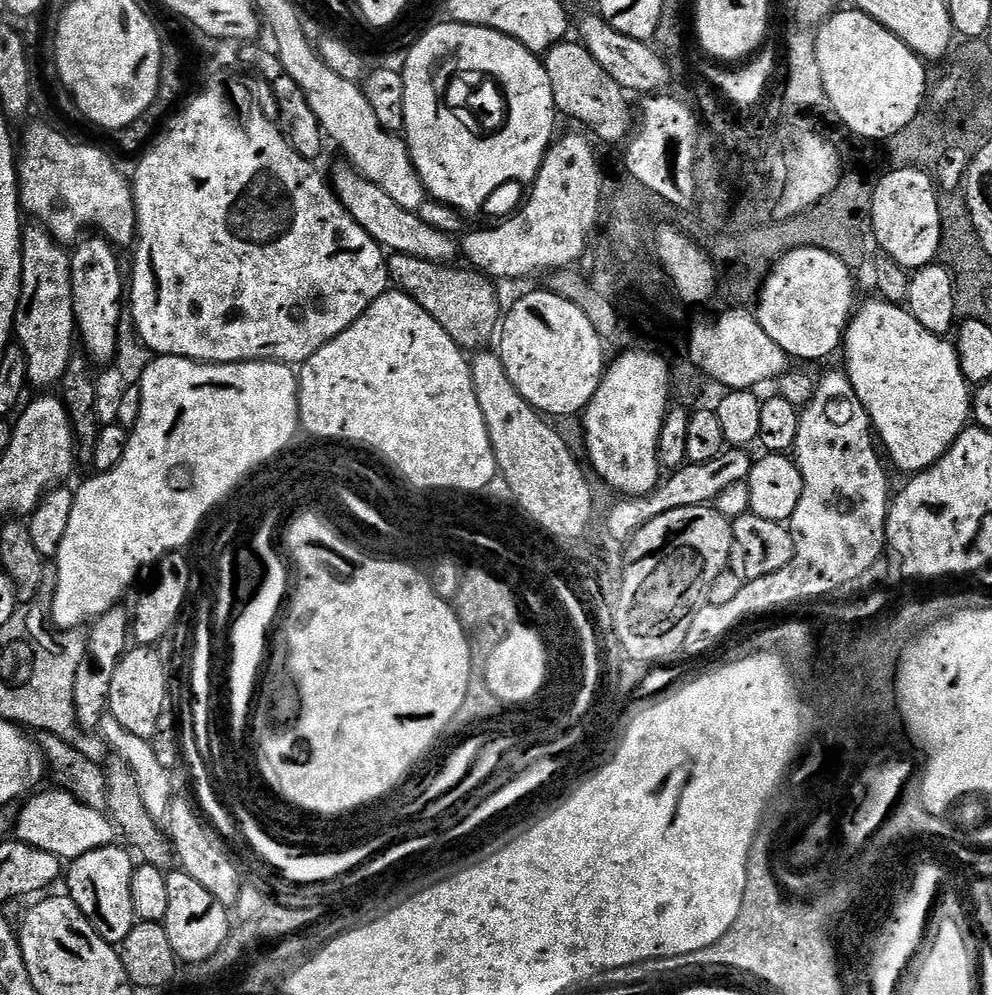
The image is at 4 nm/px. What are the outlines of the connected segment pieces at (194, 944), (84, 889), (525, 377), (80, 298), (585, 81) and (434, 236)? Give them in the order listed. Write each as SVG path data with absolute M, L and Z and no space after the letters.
M172 870L167 873L167 878L166 895L170 898L170 906L166 906L166 918L162 923L166 934L170 934L170 946L174 946L176 959L184 964L208 960L219 950L222 942L226 942L230 931L229 909L218 902L218 898L214 898L210 890L194 882L190 874L182 870Z
M113 842L104 848L90 850L71 861L66 868L67 895L93 924L94 930L106 942L115 946L123 944L126 934L130 934L130 930L138 923L134 910L134 897L130 890L136 869L134 856L127 847L119 848L118 845L119 843Z
M528 292L509 312L507 309L498 328L498 342L499 340L498 355L506 374L510 374L510 382L514 382L518 394L526 398L529 406L545 417L575 416L583 413L604 377L605 341L594 330L590 318L586 318L581 308L574 306L574 302L566 298L558 298L558 294L553 292Z
M92 234L89 240L81 239L71 249L72 257L72 301L74 302L74 318L76 319L76 330L78 340L83 351L87 353L93 365L111 365L116 358L116 343L118 342L118 326L122 313L120 303L126 300L126 280L120 277L120 260L116 257L117 249L113 247L104 236Z
M558 43L542 56L557 113L561 117L569 116L570 119L585 124L589 129L584 128L597 141L600 139L608 144L623 145L629 139L628 131L632 128L632 108L624 101L624 89L618 86L618 82L614 82L614 78L610 78L610 74L606 74L606 70L602 70L602 66L598 66L598 62L594 62L583 43L568 43Z
M343 167L330 176L330 187L340 200L340 205L352 215L354 222L358 222L358 226L362 226L362 230L366 230L370 238L378 241L381 248L392 254L410 255L442 265L451 265L454 258L457 259L458 244L451 235L432 229L420 220L417 213L402 210L402 206L398 206L398 202L394 202L394 198L386 194L386 190L378 190L374 182L360 175L355 168Z

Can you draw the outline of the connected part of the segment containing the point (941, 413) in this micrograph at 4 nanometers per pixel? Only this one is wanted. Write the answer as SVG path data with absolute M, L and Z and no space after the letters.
M879 298L868 300L865 304L863 301L856 311L853 312L852 320L848 323L848 329L844 331L843 356L845 364L843 364L843 367L848 373L848 380L854 386L854 394L858 394L862 406L866 406L866 414L872 420L875 435L878 437L886 456L886 451L888 451L889 457L887 456L887 459L889 461L892 459L902 471L908 472L907 474L925 472L930 466L934 466L934 462L938 462L938 458L942 458L946 454L946 450L950 450L950 446L962 435L964 429L969 427L972 397L970 395L970 385L967 378L962 374L962 368L958 362L955 343L951 339L944 336L936 336L930 330L924 329L911 315L907 307L899 304L890 304L888 301Z

